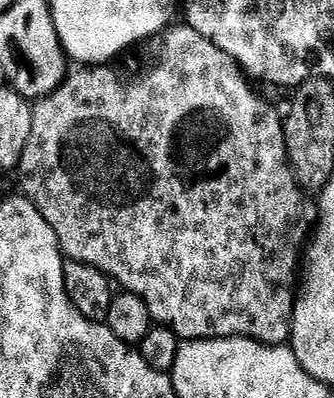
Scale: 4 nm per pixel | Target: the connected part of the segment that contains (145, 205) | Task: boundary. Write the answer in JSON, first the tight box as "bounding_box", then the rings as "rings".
{"bounding_box":[17,25,317,347],"rings":[[[172,25],[158,36],[155,64],[144,75],[127,84],[111,65],[87,65],[72,70],[63,84],[33,106],[33,130],[21,156],[17,178],[22,194],[38,209],[41,217],[53,225],[59,249],[70,262],[93,265],[101,273],[111,276],[124,292],[141,297],[149,305],[152,320],[168,327],[181,341],[192,339],[252,339],[269,347],[284,346],[291,338],[297,276],[301,271],[301,256],[317,219],[317,207],[311,203],[287,160],[287,146],[283,132],[284,116],[279,115],[250,87],[252,84],[239,64],[221,53],[213,41],[205,41],[197,29],[186,25]]]}

